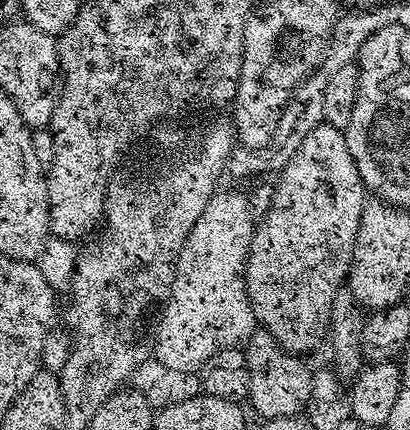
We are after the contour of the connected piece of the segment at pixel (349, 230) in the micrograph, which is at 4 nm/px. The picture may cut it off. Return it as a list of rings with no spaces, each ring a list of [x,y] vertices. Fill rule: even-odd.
[[[320,123],[314,127],[304,139],[299,140],[295,151],[291,155],[291,160],[283,166],[282,171],[278,172],[277,182],[274,184],[274,195],[272,205],[263,219],[258,220],[251,248],[247,254],[247,272],[245,281],[247,282],[247,296],[251,302],[251,308],[255,314],[258,326],[262,330],[268,331],[270,335],[286,350],[300,357],[306,356],[306,351],[311,351],[314,347],[324,346],[325,340],[329,335],[331,325],[331,302],[336,293],[344,286],[353,262],[353,245],[355,244],[355,234],[357,225],[361,223],[361,213],[365,202],[365,188],[361,181],[361,173],[357,173],[357,165],[353,161],[353,153],[349,153],[347,136],[340,128],[330,127],[328,123]]]

